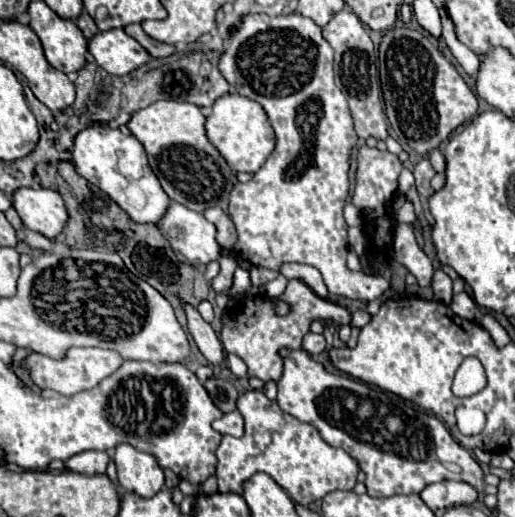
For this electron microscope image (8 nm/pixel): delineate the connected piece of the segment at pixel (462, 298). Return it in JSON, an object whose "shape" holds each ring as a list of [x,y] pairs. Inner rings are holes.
{"shape":[[[454,294],[454,300],[450,304],[450,308],[460,316],[460,318],[466,318],[466,320],[474,320],[476,318],[476,302],[466,294]]]}

